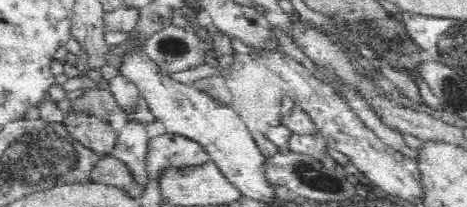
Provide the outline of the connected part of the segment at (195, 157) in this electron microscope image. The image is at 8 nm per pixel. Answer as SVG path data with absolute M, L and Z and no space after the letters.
M166 133L149 139L146 161L146 171L152 179L158 179L168 166L202 165L211 161L211 157L199 143L182 135Z

